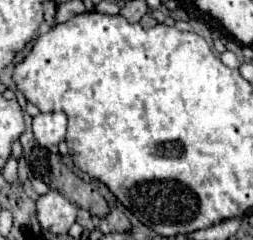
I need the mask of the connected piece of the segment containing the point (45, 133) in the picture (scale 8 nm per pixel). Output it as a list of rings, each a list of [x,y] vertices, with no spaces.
[[[49,112],[33,118],[33,134],[37,142],[45,148],[53,148],[65,140],[67,116],[65,112]]]

